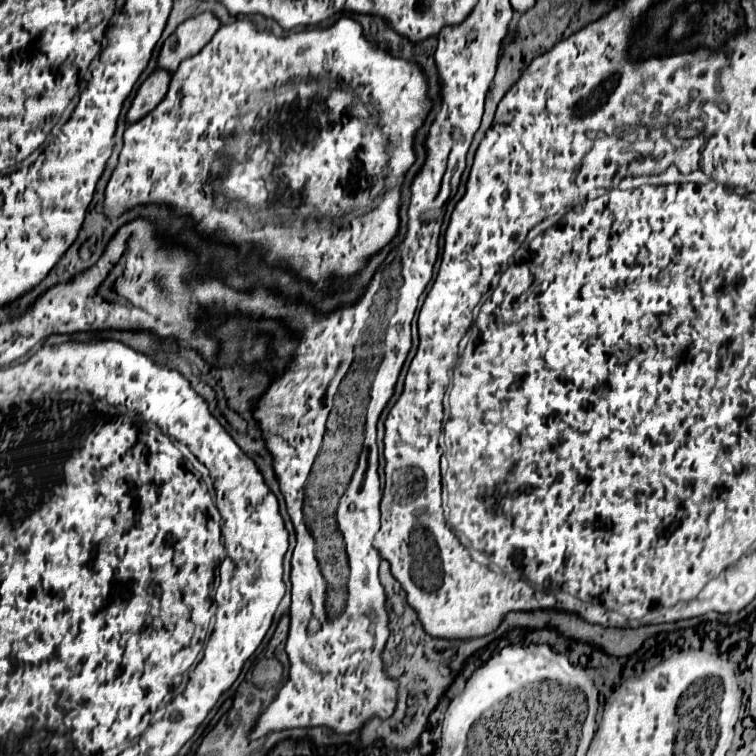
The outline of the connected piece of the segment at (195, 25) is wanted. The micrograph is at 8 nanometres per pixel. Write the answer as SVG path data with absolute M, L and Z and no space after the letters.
M199 14L183 24L163 42L157 56L157 68L175 74L179 64L197 54L219 30L219 20L213 14Z

